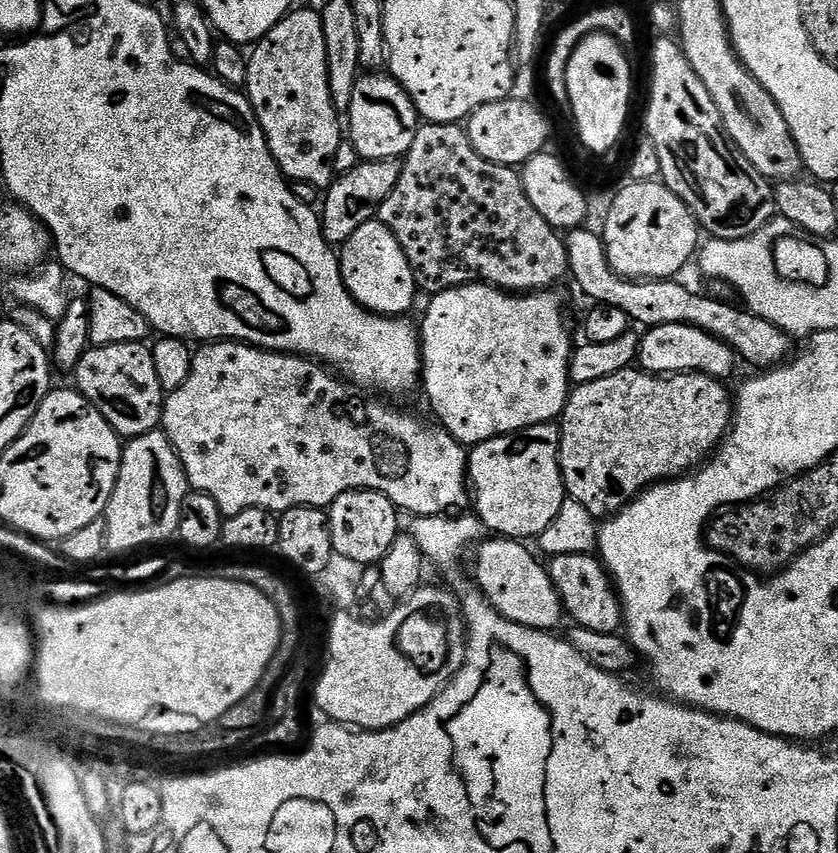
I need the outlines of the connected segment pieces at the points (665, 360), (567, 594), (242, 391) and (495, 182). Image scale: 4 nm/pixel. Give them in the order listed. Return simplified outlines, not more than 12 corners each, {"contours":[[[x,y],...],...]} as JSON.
{"contours":[[[685,324],[647,329],[638,364],[721,382],[738,365],[726,342]],[[592,554],[547,565],[567,619],[598,634],[622,628],[612,577]],[[195,349],[162,431],[225,518],[470,504],[468,452],[323,363]],[[421,123],[378,219],[421,293],[569,275],[521,173]]]}

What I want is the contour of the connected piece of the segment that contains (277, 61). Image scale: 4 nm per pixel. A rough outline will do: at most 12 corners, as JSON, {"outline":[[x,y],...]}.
{"outline":[[314,7],[247,57],[246,95],[289,181],[327,189],[342,143]]}

